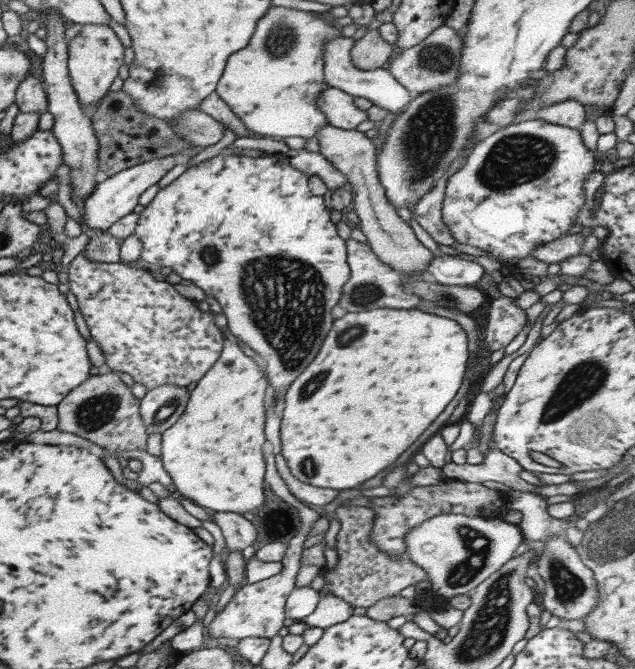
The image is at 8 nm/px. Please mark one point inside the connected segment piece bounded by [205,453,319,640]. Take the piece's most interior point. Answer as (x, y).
(256, 610)

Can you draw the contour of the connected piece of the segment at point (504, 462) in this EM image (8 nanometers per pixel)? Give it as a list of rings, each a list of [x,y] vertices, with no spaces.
[[[488,447],[488,453],[482,464],[445,464],[442,468],[443,475],[447,479],[455,479],[462,482],[481,483],[486,481],[501,482],[509,486],[510,490],[519,490],[542,497],[558,496],[565,494],[571,496],[581,492],[582,487],[576,487],[571,482],[559,485],[534,485],[520,478],[522,466],[514,458],[504,454],[498,447]]]

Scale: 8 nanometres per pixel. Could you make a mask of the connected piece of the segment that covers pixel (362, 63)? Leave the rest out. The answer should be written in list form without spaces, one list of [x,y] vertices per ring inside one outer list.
[[[377,30],[368,31],[351,48],[351,61],[360,70],[375,70],[395,54],[394,45],[382,40]]]

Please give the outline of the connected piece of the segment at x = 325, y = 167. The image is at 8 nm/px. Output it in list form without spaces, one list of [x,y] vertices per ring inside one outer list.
[[[290,149],[286,155],[291,165],[308,176],[319,176],[327,188],[333,190],[335,186],[344,184],[347,176],[331,165],[319,152],[306,151],[306,149]]]

